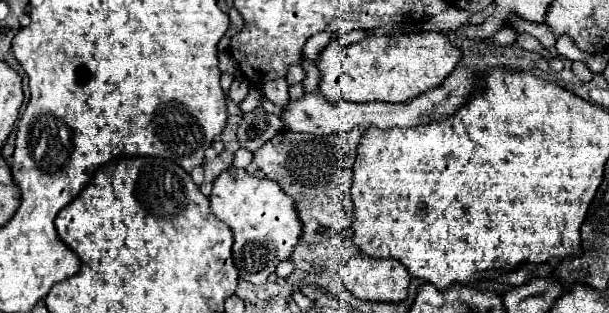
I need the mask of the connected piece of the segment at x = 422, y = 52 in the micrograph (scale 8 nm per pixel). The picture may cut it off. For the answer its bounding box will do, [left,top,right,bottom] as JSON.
[318,32,460,102]

